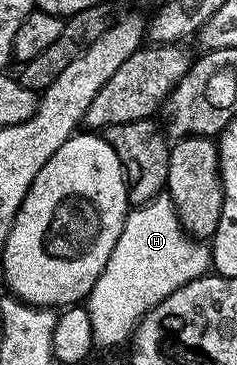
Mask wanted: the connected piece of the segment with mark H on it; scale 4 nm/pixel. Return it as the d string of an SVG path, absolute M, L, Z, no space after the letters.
M160 193L156 199L128 210L121 237L117 237L101 277L85 300L96 344L100 348L126 344L147 312L178 287L208 274L211 266L210 246L184 231L170 195Z

